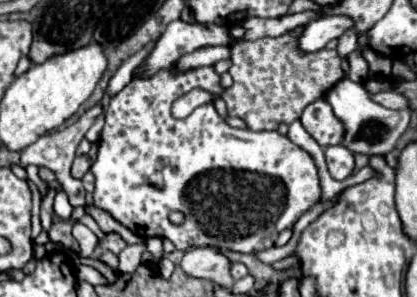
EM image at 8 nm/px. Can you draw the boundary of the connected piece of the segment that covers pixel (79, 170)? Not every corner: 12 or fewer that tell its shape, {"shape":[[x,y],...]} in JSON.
{"shape":[[77,156],[71,176],[81,178],[91,168],[89,156]]}

